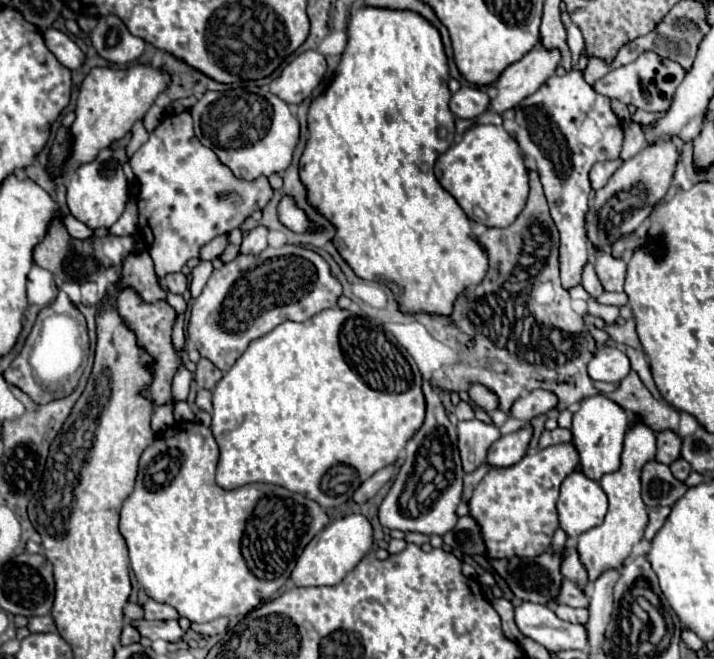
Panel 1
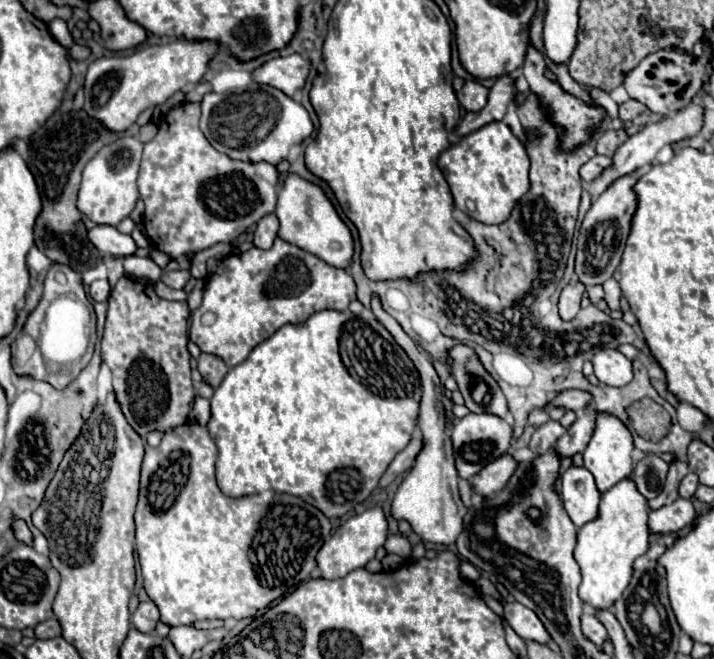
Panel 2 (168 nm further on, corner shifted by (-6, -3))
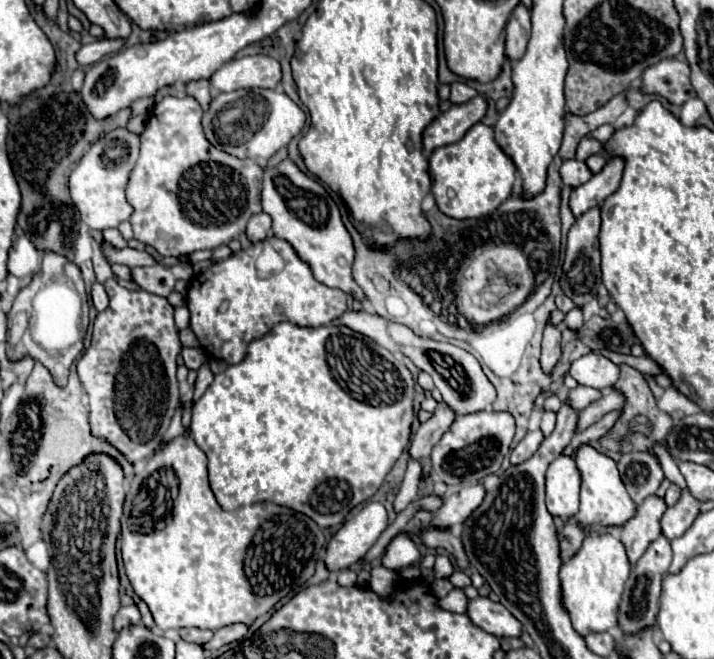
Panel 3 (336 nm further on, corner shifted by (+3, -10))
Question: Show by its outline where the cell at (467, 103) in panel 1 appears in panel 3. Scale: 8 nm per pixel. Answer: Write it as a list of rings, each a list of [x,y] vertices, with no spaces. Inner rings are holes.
[[[452,83],[450,87],[452,87],[452,93],[450,93],[450,101],[452,101],[454,105],[466,103],[466,101],[470,101],[472,97],[476,97],[476,95],[478,95],[478,93],[476,93],[476,89],[468,87],[466,83]]]

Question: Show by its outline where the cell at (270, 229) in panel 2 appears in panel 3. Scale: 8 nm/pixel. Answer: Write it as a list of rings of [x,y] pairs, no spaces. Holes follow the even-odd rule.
[[[266,213],[252,215],[252,219],[248,221],[248,227],[246,227],[246,237],[252,243],[260,243],[270,235],[270,227],[272,227],[272,219]]]

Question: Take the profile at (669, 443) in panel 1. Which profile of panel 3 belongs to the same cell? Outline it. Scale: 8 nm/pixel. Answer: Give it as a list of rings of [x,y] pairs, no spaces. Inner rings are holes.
[[[650,495],[636,507],[636,513],[622,527],[620,539],[626,545],[626,553],[628,553],[628,559],[632,565],[642,557],[646,547],[654,539],[660,537],[660,533],[662,533],[660,517],[664,511],[666,511],[664,497]]]

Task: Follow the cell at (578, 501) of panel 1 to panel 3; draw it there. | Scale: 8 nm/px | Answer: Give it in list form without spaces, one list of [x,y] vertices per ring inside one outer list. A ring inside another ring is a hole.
[[[558,455],[546,473],[546,507],[552,515],[568,519],[580,507],[580,475],[572,457]]]

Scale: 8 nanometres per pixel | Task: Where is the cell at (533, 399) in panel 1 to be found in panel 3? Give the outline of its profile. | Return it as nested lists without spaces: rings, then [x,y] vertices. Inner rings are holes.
[[[576,387],[568,393],[566,397],[566,403],[574,409],[574,411],[582,411],[586,409],[592,401],[596,401],[600,397],[600,391],[598,389],[590,389],[590,387]]]

